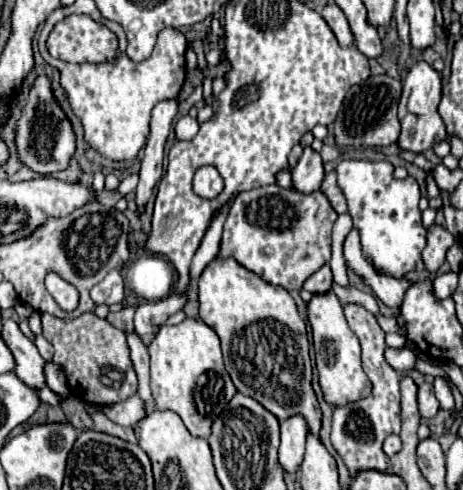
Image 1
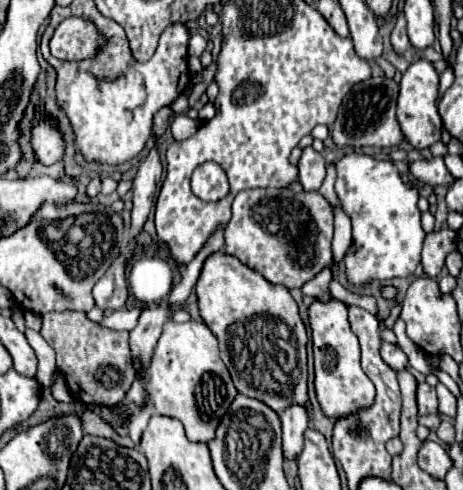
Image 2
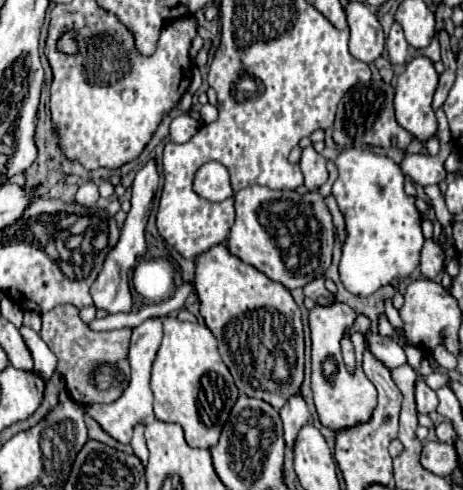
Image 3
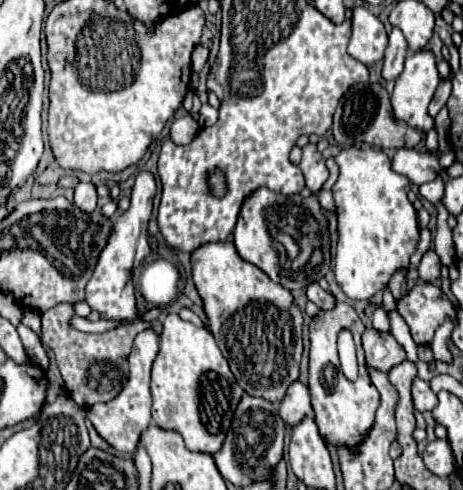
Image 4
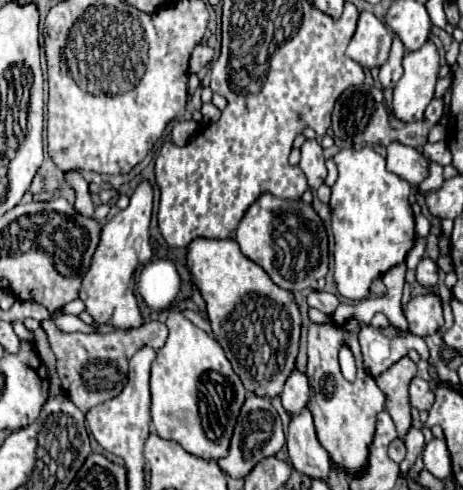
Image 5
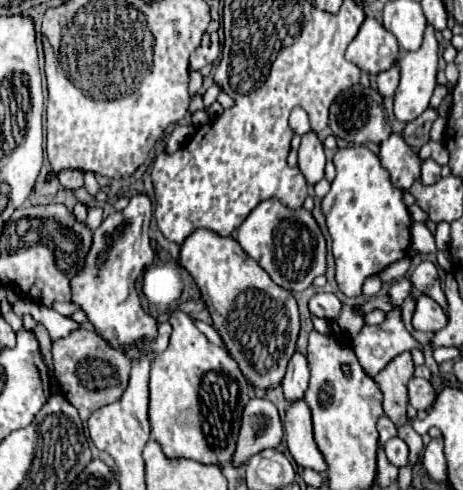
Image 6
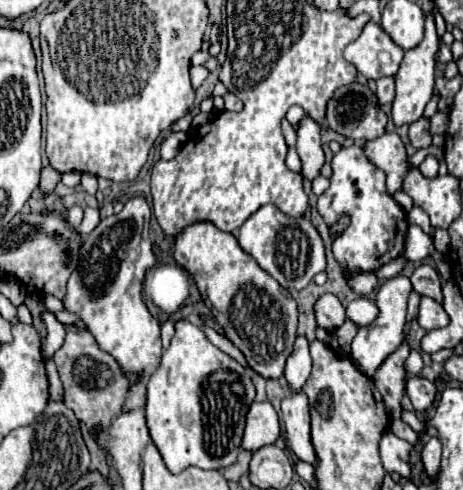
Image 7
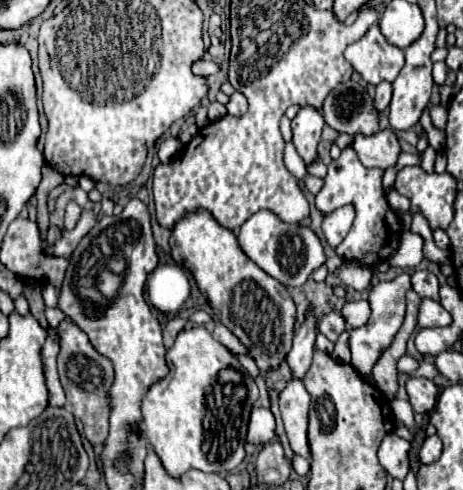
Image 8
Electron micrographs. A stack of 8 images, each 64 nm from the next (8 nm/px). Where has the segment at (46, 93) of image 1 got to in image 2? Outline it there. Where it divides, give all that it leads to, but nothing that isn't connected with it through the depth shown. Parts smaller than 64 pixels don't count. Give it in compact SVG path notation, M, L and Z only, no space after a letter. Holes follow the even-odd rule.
M44 102L34 106L34 120L30 126L30 146L40 164L52 166L62 162L66 142L58 128L58 122L50 114L46 114Z

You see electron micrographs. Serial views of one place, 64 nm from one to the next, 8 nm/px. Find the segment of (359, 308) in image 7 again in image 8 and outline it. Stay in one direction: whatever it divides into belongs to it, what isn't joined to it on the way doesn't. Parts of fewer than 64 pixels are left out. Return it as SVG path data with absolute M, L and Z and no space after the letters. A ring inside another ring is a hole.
M352 300L342 308L342 316L350 328L360 328L370 320L370 302L368 300Z

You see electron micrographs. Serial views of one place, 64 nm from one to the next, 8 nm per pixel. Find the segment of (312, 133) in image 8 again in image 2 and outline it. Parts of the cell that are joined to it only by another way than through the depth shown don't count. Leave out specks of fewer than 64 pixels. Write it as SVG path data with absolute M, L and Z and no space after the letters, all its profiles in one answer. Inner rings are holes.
M312 146L304 148L302 158L298 162L298 182L306 192L318 190L322 186L322 180L326 176L326 162L320 152L316 152Z

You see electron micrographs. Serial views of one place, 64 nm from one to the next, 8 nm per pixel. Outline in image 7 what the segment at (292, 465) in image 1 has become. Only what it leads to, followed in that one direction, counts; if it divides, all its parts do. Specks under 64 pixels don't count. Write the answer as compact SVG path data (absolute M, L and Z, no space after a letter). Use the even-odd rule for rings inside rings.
M298 336L296 344L294 344L294 352L290 354L290 358L286 362L286 372L284 372L292 392L302 390L302 386L306 384L306 380L310 376L310 366L312 366L312 360L308 354L308 340L304 336Z

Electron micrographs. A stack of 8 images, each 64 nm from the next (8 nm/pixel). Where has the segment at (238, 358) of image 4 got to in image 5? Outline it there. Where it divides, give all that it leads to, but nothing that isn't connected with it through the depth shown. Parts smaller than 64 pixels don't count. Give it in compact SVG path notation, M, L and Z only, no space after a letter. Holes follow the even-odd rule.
M200 238L188 246L188 260L186 260L192 278L206 302L206 312L210 318L214 340L222 346L226 358L232 362L234 372L240 376L244 388L262 398L280 396L288 376L296 368L296 356L300 346L300 324L302 316L294 302L294 296L276 286L270 276L252 260L248 260L234 240L208 240Z

